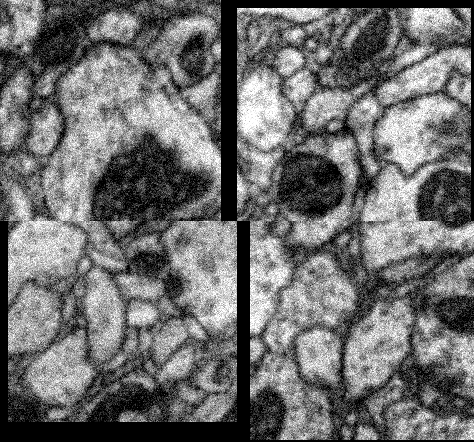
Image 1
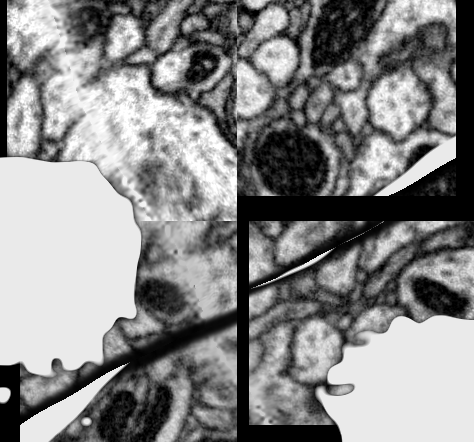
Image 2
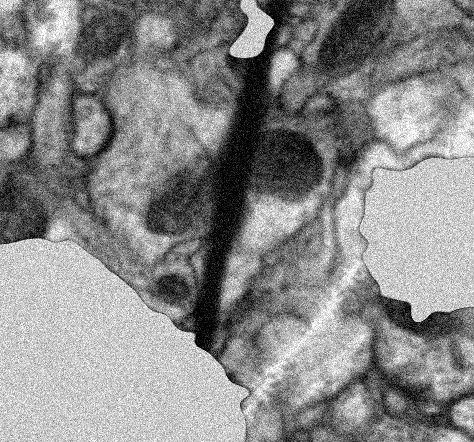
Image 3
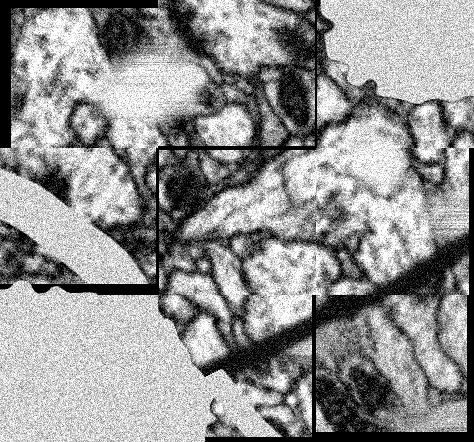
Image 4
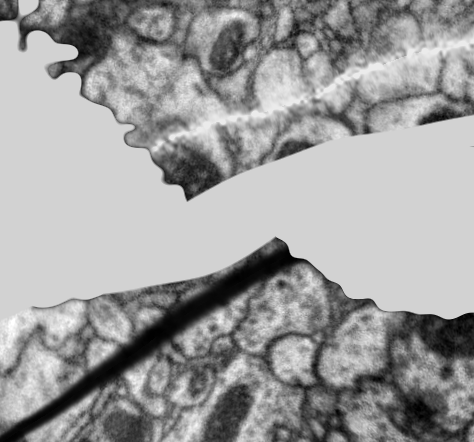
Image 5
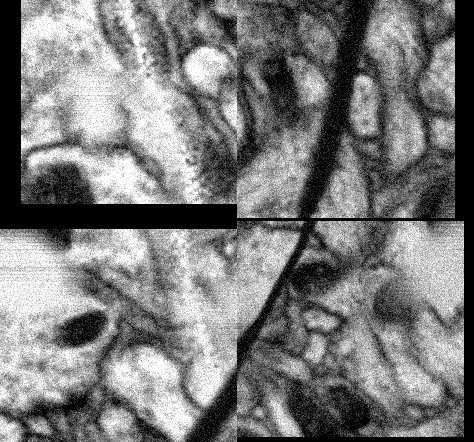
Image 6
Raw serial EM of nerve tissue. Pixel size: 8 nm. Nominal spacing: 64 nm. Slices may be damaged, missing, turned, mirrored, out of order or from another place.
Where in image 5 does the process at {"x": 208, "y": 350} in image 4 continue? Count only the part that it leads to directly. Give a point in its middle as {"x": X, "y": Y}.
{"x": 290, "y": 355}

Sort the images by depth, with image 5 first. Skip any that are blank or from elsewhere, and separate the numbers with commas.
5, 1, 3, 2, 6, 4

